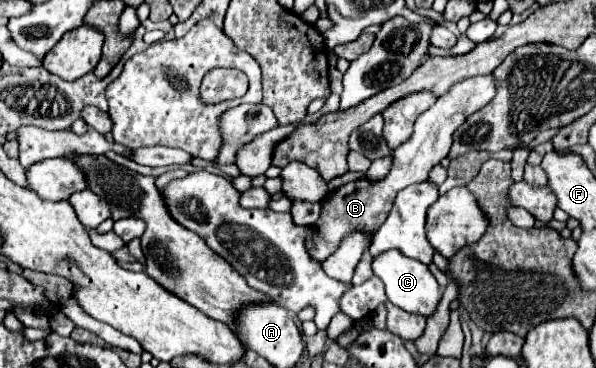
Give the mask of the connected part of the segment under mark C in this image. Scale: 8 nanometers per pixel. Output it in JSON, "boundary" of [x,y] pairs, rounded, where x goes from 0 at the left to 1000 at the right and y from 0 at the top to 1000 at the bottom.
{"boundary":[[[654,679],[654,685],[641,685],[624,701],[624,734],[644,766],[648,804],[658,826],[681,837],[681,848],[698,848],[711,859],[721,859],[732,842],[732,826],[742,810],[742,788],[732,755],[721,745],[718,723],[708,717],[705,707],[674,696],[674,685],[668,679]]]}

